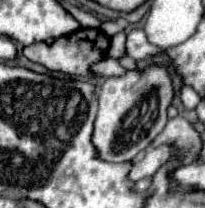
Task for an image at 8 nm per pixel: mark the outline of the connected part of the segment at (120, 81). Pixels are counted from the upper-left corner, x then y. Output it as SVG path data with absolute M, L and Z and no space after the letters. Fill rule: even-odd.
M157 65L147 67L145 71L127 71L123 77L105 79L99 93L99 113L91 137L97 157L109 163L135 159L163 131L167 123L167 107L173 95L175 91L167 69Z

